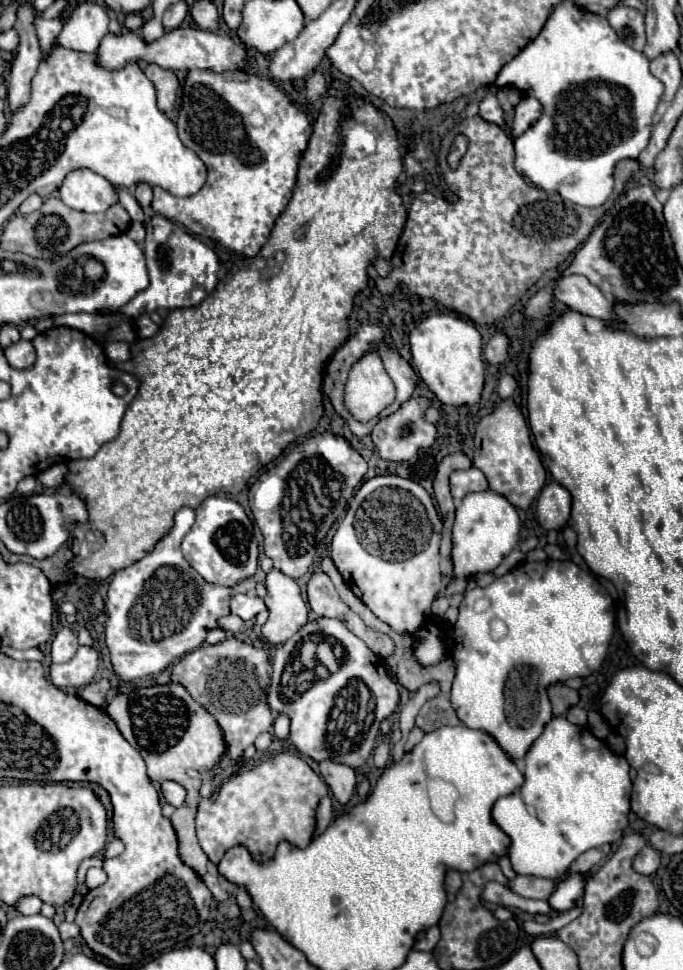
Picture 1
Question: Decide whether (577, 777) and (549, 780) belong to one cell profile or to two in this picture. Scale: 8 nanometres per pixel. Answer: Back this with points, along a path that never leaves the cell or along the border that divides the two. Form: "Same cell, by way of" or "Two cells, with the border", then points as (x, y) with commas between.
Same cell, by way of (563, 783)

